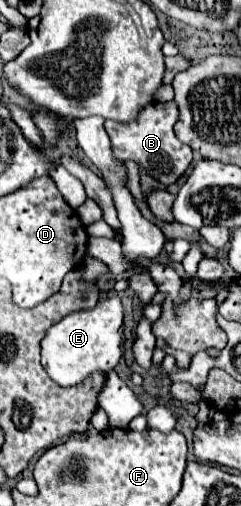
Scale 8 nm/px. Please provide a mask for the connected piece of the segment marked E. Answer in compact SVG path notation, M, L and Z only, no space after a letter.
M110 295L104 301L98 301L94 309L76 311L66 315L62 321L52 325L42 339L42 365L48 371L50 379L60 387L72 387L80 383L94 371L108 373L112 371L120 357L120 327L124 321L124 307L118 295Z

